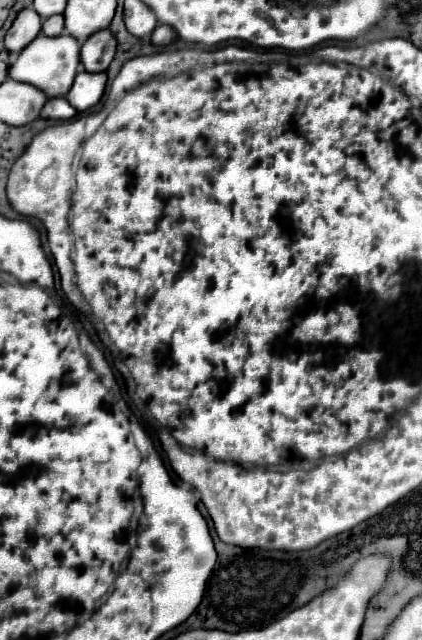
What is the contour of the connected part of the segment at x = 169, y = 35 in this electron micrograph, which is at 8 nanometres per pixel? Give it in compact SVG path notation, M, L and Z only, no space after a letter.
M163 25L155 27L155 31L151 35L153 45L169 45L173 39L175 39L175 31L171 27L163 27Z

